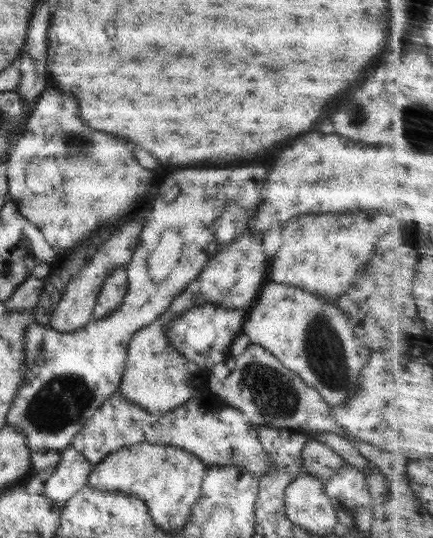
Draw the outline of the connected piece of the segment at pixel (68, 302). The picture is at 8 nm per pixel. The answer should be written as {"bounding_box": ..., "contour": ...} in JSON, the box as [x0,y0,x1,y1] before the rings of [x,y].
{"bounding_box":[49,219,141,332],"contour":[[[141,219],[129,221],[123,227],[119,227],[113,235],[109,235],[106,241],[99,244],[88,257],[85,265],[71,276],[64,287],[62,296],[53,310],[49,325],[57,332],[73,332],[82,328],[92,321],[92,309],[95,307],[95,300],[103,280],[118,267],[125,267],[130,260],[134,247],[138,242],[139,231],[141,231]]]}

